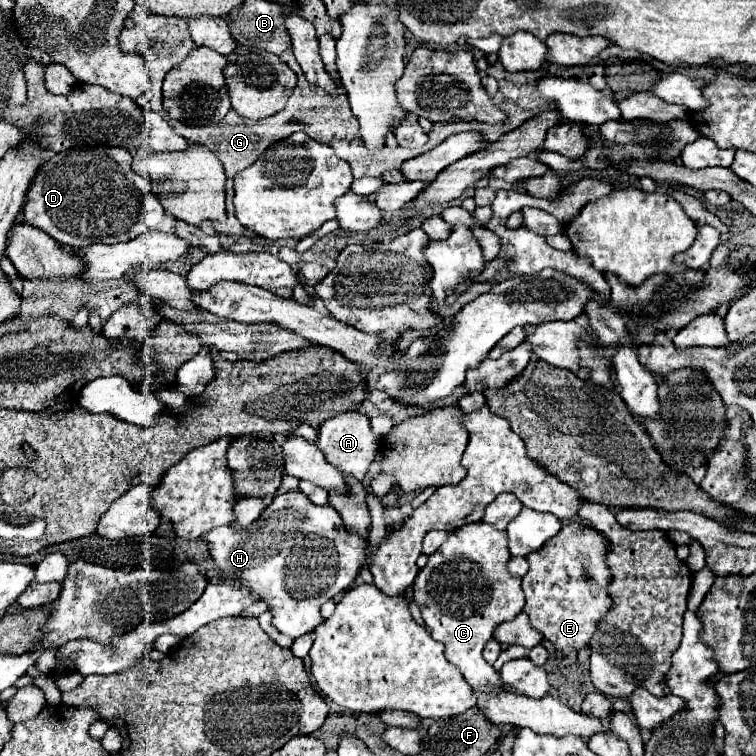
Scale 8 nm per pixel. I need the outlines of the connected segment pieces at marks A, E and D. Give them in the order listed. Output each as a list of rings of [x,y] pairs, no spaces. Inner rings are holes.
[[[343,412],[343,414],[323,422],[323,426],[319,428],[317,446],[325,454],[325,460],[331,466],[355,476],[357,480],[363,480],[369,464],[375,460],[375,454],[379,450],[379,440],[373,434],[371,422],[363,412]]]
[[[573,522],[563,526],[547,544],[527,556],[529,572],[523,576],[525,608],[537,628],[557,652],[567,656],[571,650],[581,650],[589,644],[599,620],[609,612],[611,598],[607,586],[611,584],[611,572],[605,564],[607,540],[593,528]]]
[[[97,148],[97,150],[67,150],[47,160],[35,174],[29,190],[27,202],[21,208],[21,222],[41,228],[61,246],[73,250],[87,248],[87,244],[115,244],[121,240],[133,240],[147,230],[175,232],[175,218],[165,212],[161,202],[151,192],[151,182],[145,176],[139,176],[131,168],[131,154],[125,148]]]

